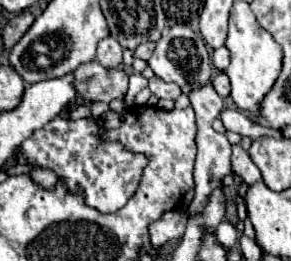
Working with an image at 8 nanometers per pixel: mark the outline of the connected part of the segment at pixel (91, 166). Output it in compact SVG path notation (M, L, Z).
M53 118L41 130L35 130L31 138L23 142L17 152L19 162L31 162L41 168L51 168L57 176L67 178L67 186L73 192L83 192L85 202L99 212L117 212L127 204L135 186L139 184L147 158L143 154L131 154L117 142L103 142L99 138L101 124L97 118L81 118L71 122L67 118Z

